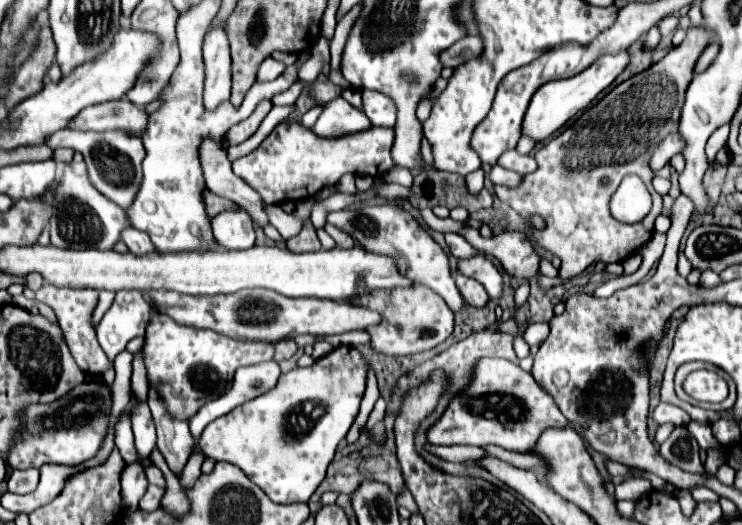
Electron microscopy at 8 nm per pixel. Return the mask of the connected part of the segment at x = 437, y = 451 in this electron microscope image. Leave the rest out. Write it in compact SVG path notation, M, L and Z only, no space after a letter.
M425 444L425 450L431 452L433 456L439 456L439 458L451 460L451 462L477 460L477 458L487 456L487 452L483 452L479 446L433 446L433 444Z

